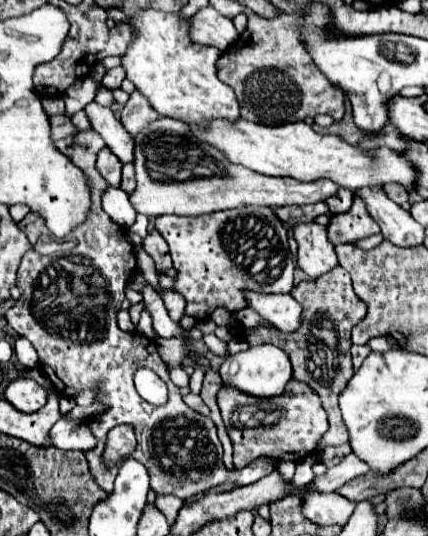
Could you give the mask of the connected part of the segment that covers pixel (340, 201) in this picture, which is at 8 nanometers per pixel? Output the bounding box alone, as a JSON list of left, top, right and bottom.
[325,187,353,215]

